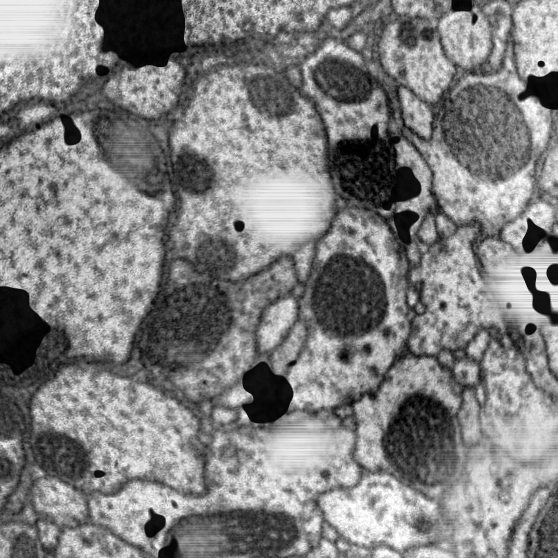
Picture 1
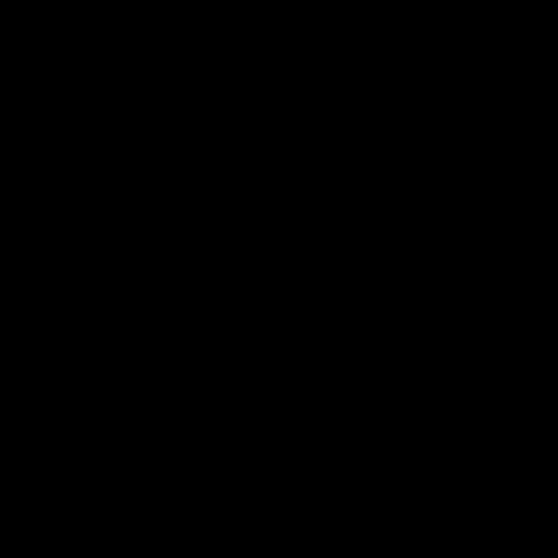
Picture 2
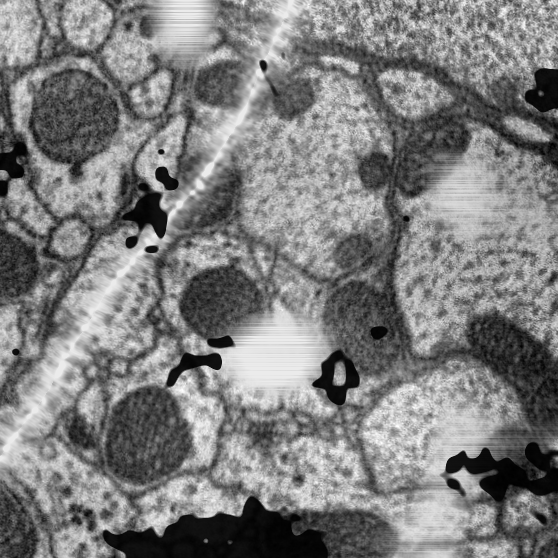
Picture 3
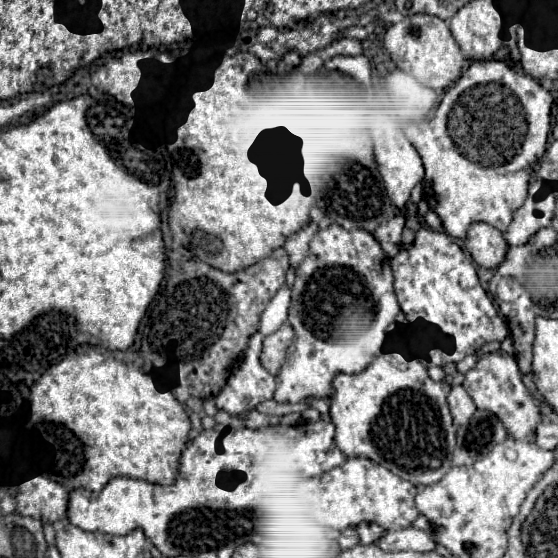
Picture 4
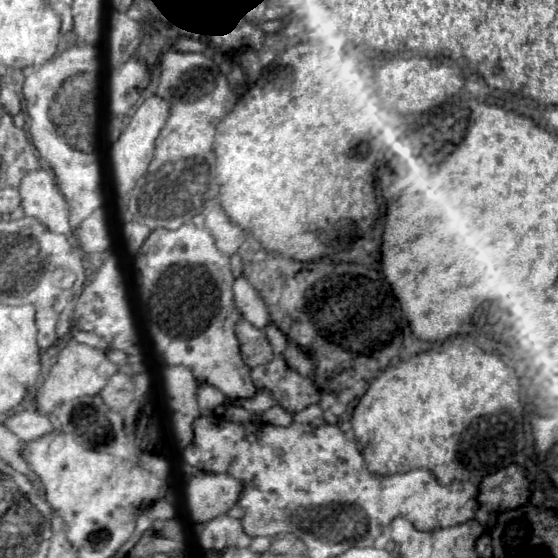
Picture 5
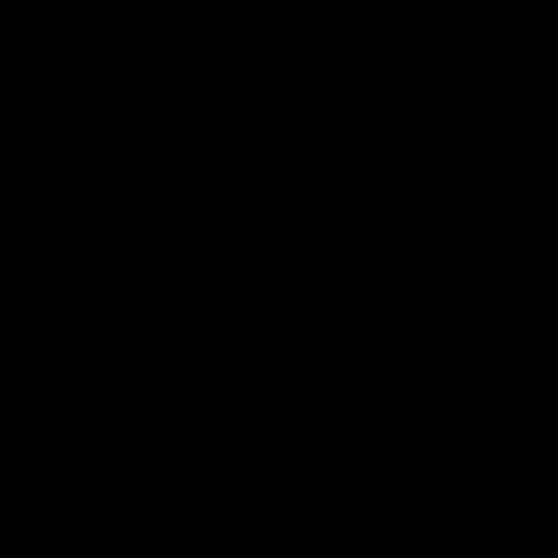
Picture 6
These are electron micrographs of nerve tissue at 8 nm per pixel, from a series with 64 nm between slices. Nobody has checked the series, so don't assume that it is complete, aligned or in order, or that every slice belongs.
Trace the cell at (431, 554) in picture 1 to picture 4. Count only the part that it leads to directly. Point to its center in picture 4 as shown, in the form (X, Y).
(410, 539)

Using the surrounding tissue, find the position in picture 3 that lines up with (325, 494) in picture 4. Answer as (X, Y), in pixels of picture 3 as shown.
(229, 508)

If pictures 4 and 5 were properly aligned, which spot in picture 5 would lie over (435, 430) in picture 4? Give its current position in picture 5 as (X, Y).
(145, 419)

